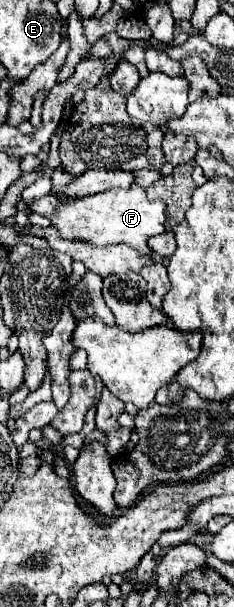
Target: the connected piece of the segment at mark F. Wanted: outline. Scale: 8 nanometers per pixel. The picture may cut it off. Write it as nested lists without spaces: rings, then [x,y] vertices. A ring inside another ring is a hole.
[[[132,185],[130,189],[110,189],[80,199],[58,197],[56,193],[48,193],[32,201],[30,209],[34,213],[48,217],[52,227],[56,227],[64,239],[86,241],[94,247],[126,243],[132,245],[134,249],[140,249],[140,253],[150,253],[150,247],[146,243],[148,237],[164,233],[164,223],[166,223],[164,203],[148,201],[146,191],[138,185]]]

